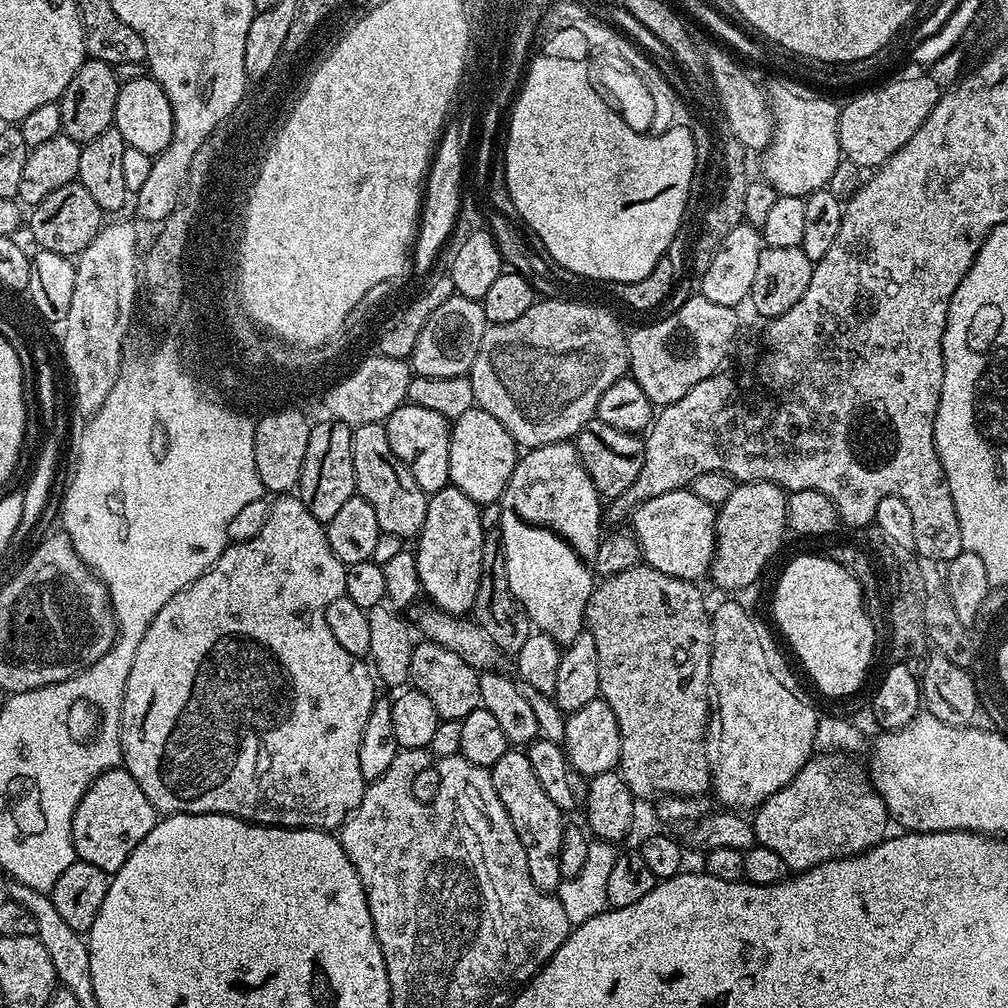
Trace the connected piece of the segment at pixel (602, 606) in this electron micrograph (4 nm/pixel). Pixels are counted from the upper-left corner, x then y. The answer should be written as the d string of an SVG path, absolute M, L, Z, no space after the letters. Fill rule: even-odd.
M641 562L635 568L616 572L613 576L601 579L593 587L588 603L586 631L594 634L594 642L598 645L598 682L600 696L614 710L614 718L618 718L620 731L620 777L630 786L633 796L643 798L663 798L666 796L698 796L709 791L712 783L713 765L708 764L708 752L704 749L704 727L708 724L710 704L704 699L710 696L710 658L712 657L712 618L710 608L704 605L704 596L697 585L690 580L679 580L670 574L662 574L662 570L650 568Z

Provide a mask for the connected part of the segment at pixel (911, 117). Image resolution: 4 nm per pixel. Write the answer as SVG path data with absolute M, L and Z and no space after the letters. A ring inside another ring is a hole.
M904 76L901 80L891 80L879 86L869 86L857 91L853 95L856 97L840 109L840 150L843 159L854 162L861 170L879 168L899 148L906 146L906 142L910 142L910 138L914 138L914 134L926 122L926 118L942 95L942 88L936 85L936 80L932 76Z

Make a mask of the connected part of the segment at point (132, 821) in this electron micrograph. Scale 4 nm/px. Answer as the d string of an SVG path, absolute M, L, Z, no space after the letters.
M122 766L103 772L82 794L72 819L72 845L77 860L90 862L98 870L114 873L130 858L134 846L154 830L158 813L150 798L142 794L142 786Z

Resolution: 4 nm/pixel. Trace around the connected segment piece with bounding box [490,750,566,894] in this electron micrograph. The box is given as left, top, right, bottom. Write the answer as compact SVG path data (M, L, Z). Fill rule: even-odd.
M510 750L494 762L490 769L494 790L502 806L506 806L506 814L510 818L510 826L514 826L514 834L518 834L518 842L522 842L522 850L526 850L526 862L530 869L530 879L538 890L552 894L557 891L562 881L562 870L558 870L558 854L562 850L562 834L566 827L566 816L554 806L554 802L542 790L534 770L530 767L527 751Z

